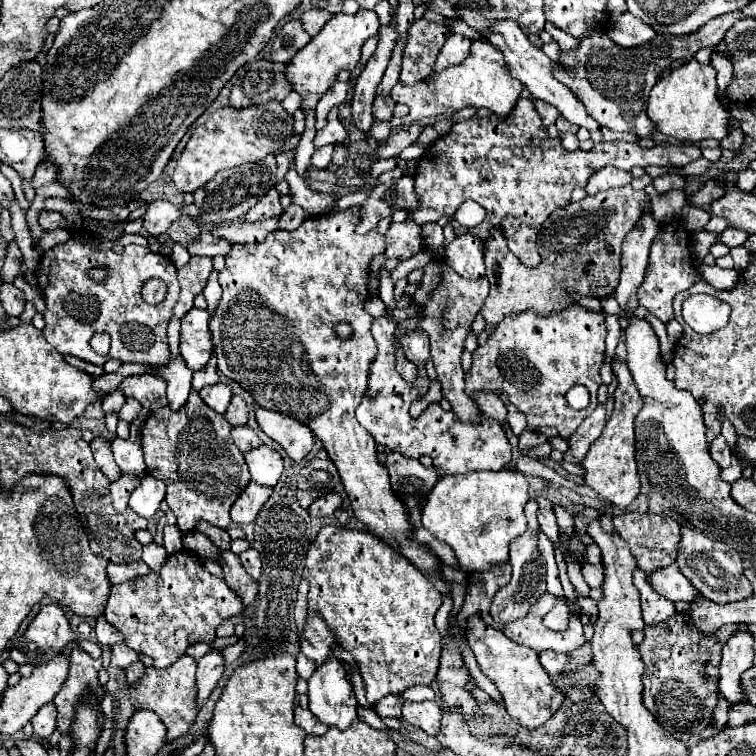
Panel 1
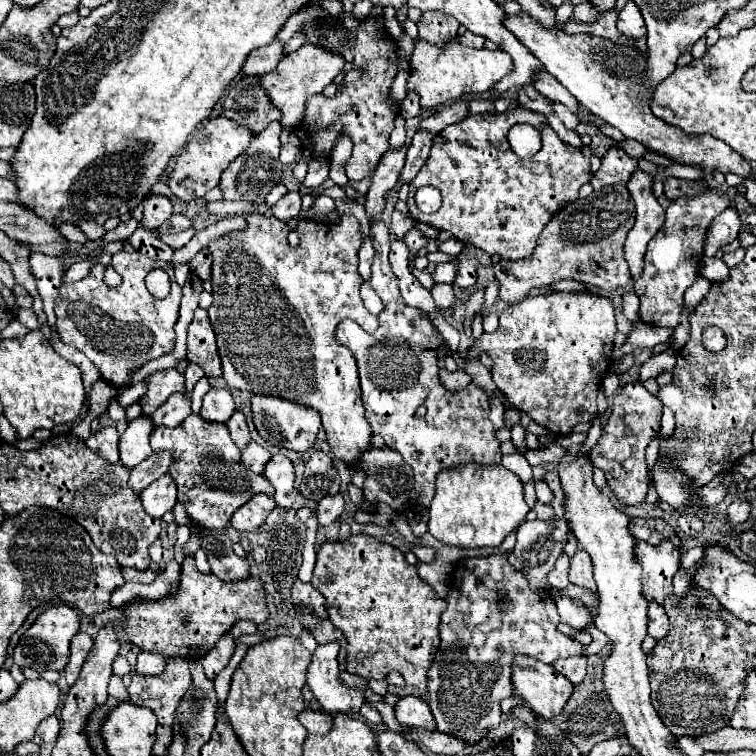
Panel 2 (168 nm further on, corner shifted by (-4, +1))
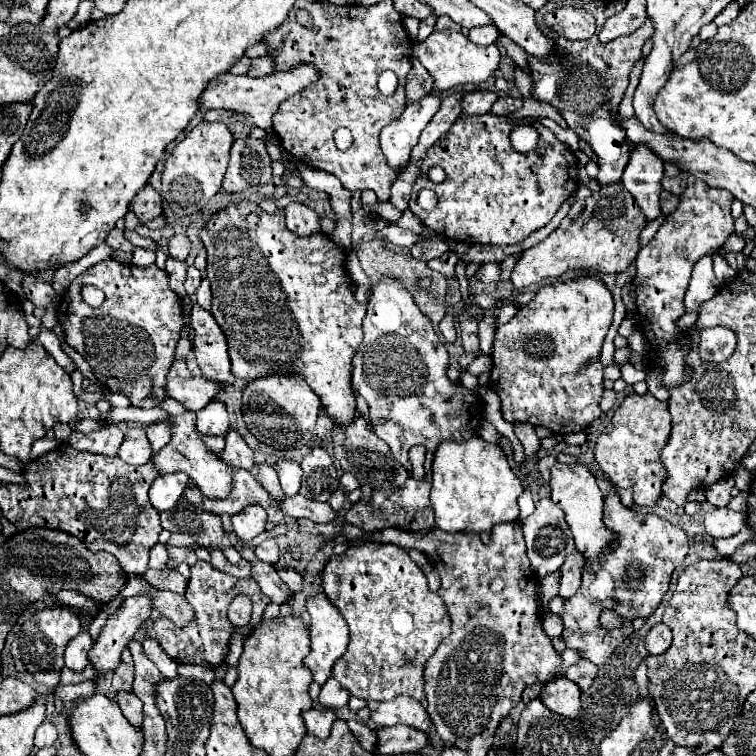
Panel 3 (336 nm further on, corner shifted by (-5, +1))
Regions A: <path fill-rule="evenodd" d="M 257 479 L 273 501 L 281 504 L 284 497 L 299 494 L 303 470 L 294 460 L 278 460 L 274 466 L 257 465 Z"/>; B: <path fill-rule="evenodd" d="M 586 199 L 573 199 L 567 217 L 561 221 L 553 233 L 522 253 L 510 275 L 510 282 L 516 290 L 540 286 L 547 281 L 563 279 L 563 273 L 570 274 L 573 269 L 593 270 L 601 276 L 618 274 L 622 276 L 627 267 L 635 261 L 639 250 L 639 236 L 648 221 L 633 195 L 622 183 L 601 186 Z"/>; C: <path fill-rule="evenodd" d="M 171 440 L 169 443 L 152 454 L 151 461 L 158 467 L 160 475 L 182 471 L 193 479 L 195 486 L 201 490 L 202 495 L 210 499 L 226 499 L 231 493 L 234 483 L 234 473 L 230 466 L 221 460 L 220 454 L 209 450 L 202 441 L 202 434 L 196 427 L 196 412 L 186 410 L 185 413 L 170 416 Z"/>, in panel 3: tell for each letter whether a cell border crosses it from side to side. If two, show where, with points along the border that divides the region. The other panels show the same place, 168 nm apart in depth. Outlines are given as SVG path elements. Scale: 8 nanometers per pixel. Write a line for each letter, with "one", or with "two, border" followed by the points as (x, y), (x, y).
A: two, border (273, 466), (272, 468), (276, 472), (279, 484), (286, 495)
B: one
C: one

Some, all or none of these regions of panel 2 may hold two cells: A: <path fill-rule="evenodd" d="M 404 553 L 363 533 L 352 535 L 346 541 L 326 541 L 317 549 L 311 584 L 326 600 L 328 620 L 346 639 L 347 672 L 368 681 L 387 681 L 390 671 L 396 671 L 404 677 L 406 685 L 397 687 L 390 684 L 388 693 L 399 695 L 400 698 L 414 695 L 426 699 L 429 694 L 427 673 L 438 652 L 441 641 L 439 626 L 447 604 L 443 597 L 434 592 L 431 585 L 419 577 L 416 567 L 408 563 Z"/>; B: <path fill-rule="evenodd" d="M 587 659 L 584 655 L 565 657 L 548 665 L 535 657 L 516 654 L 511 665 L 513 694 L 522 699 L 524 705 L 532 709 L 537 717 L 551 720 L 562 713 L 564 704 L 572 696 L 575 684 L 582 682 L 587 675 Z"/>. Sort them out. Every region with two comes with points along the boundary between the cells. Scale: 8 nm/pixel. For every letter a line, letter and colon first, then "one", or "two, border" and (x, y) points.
A: one
B: two, border (553, 664), (553, 667), (558, 672), (574, 684)

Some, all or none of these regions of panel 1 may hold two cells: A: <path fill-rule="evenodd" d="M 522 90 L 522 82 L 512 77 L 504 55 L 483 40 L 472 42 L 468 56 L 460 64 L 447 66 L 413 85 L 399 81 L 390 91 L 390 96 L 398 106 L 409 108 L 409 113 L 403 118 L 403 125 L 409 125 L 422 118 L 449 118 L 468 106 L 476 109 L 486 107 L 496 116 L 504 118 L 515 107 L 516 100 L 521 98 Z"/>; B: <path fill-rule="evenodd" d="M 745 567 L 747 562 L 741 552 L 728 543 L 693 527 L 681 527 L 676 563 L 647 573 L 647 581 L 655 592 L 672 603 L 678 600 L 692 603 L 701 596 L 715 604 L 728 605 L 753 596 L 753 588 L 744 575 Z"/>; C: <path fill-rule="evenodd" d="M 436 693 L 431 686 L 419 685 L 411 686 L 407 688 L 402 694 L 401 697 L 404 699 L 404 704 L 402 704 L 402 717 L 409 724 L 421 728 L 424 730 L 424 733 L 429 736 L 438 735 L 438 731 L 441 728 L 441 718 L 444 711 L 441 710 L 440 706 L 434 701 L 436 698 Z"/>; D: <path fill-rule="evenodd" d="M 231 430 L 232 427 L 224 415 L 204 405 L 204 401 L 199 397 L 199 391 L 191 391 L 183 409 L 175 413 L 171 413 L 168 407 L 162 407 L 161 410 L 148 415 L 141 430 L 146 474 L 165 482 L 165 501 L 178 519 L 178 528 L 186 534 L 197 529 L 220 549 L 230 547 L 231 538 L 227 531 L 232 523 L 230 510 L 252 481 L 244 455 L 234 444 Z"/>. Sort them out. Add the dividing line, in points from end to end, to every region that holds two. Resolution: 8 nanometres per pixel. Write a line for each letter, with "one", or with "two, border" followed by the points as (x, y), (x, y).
A: one
B: two, border (677, 562), (681, 573), (700, 595)
C: two, border (404, 701), (428, 699), (433, 701)
D: two, border (196, 528), (203, 520), (226, 529)

